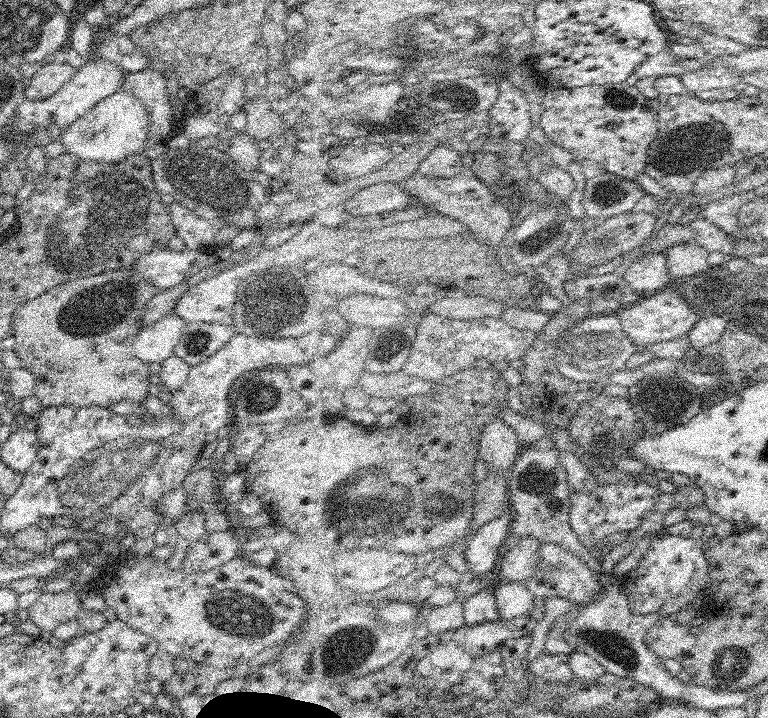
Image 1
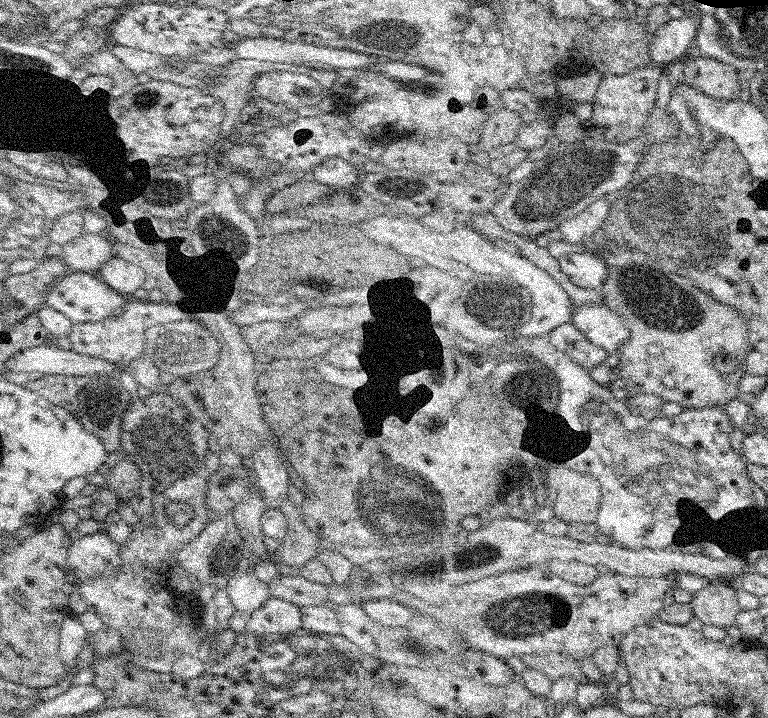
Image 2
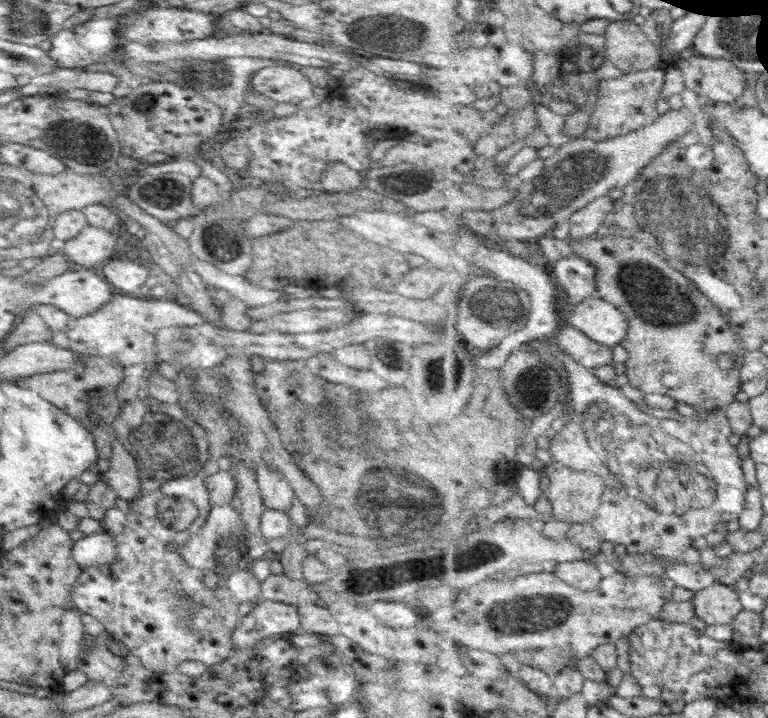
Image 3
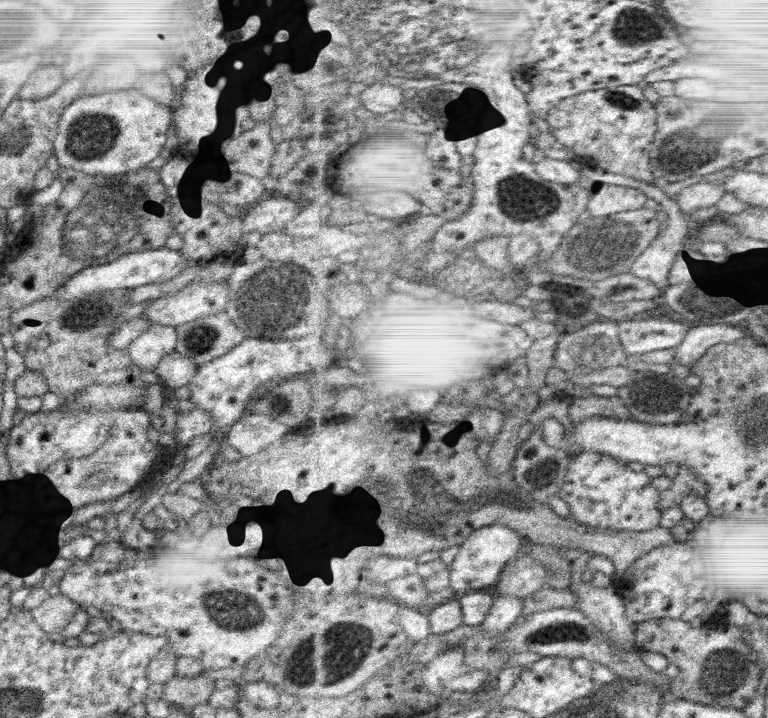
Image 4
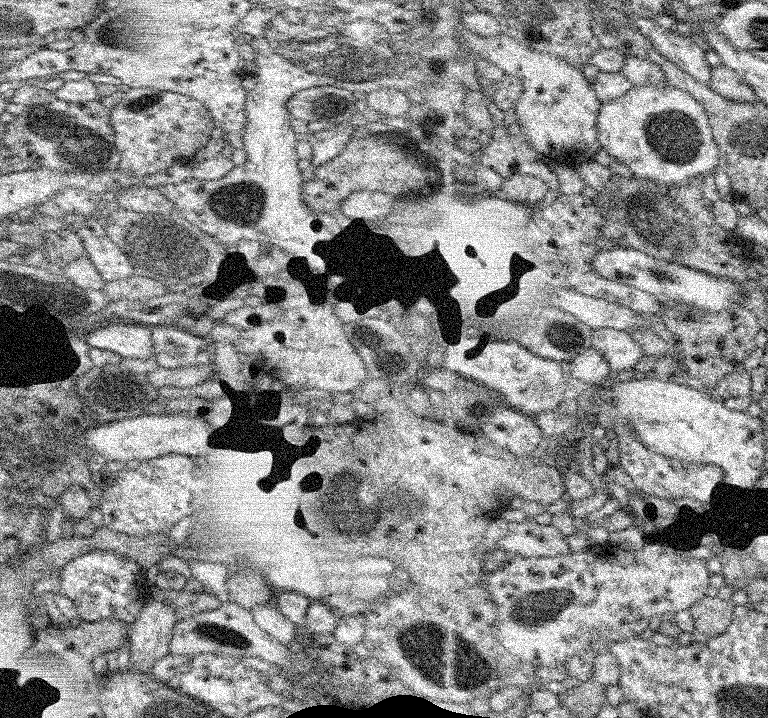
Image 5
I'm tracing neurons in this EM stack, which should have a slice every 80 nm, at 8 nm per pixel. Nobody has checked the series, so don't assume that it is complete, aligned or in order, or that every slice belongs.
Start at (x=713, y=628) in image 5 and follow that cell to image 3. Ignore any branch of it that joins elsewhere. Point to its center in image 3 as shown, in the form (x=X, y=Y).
(x=718, y=605)

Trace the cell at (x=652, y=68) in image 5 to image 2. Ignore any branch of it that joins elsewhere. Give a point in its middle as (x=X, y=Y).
(x=766, y=148)

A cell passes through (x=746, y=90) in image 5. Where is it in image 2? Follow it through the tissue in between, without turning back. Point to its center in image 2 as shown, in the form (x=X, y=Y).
(x=713, y=77)

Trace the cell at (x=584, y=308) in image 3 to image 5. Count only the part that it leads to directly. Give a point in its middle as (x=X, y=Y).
(x=623, y=351)

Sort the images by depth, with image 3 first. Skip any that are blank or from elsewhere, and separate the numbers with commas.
3, 2, 1, 4, 5

